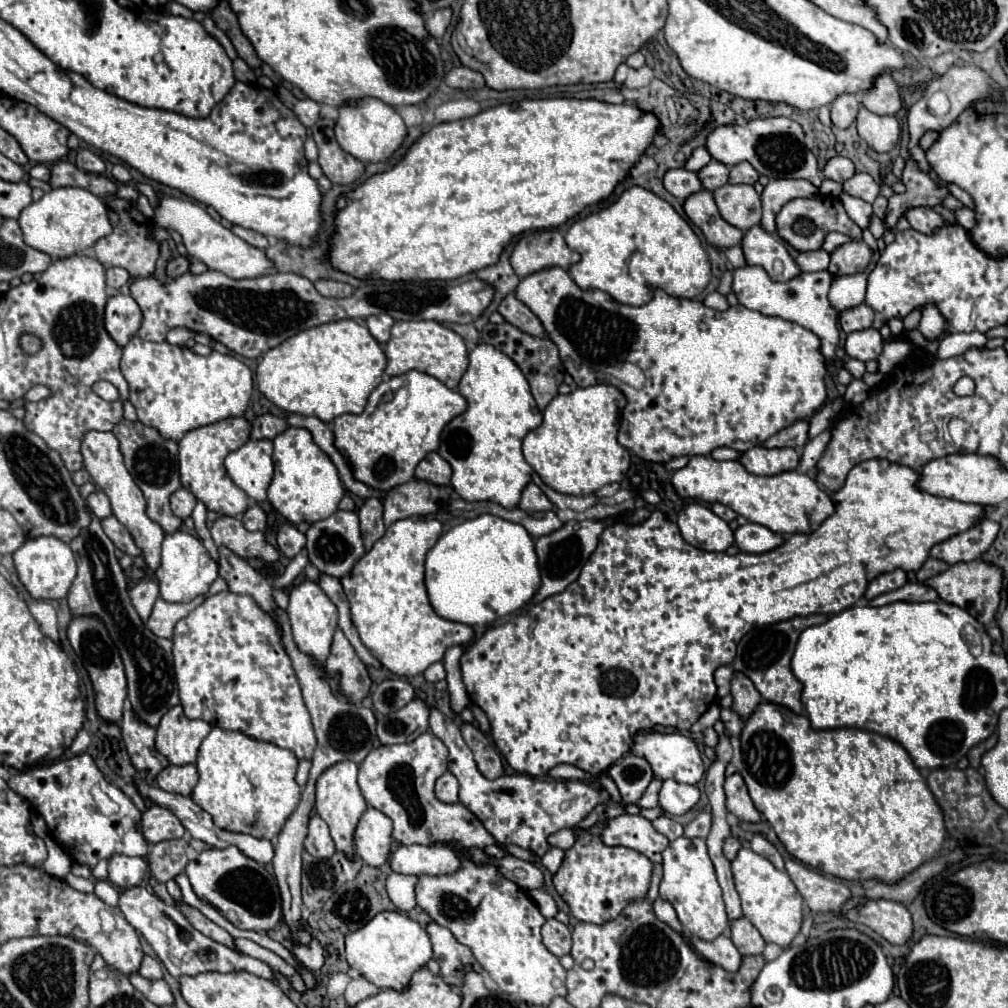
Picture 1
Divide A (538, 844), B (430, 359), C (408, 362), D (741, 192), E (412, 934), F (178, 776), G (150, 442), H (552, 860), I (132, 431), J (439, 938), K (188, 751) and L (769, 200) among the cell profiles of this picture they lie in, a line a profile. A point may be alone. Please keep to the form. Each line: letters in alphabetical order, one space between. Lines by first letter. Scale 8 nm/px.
A
B C
D
E
F
G I
H
J
K
L

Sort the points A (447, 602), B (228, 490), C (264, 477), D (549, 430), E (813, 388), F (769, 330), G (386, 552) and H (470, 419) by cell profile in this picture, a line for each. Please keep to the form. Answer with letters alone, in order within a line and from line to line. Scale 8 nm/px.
A
B
C
D
E F
G
H

